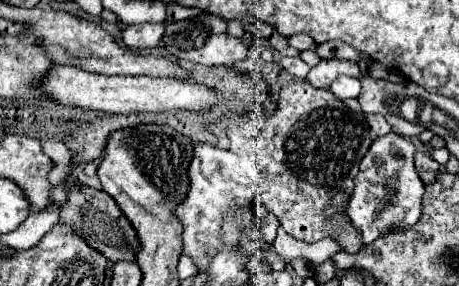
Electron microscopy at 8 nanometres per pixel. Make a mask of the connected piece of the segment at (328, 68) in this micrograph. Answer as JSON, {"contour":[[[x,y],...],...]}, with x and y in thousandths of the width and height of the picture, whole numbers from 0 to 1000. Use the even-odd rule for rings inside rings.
{"contour":[[[702,206],[688,234],[675,241],[671,255],[671,290],[693,304],[693,311],[715,311],[723,283],[736,262],[767,262],[767,269],[789,269],[789,248],[780,220],[771,213],[741,213],[741,206]]]}

